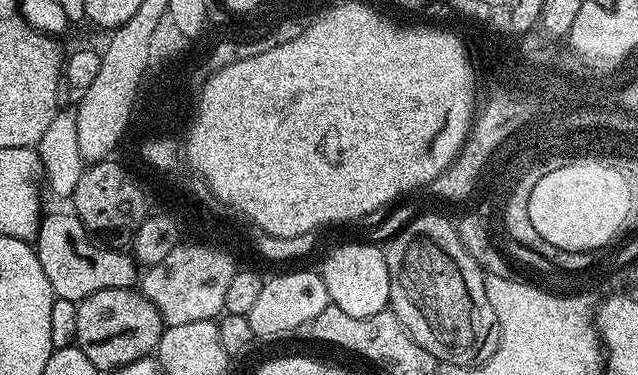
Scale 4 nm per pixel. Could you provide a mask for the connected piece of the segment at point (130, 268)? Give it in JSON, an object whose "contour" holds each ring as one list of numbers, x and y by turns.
{"contour":[[72,212,49,214,42,219,33,246,47,280,51,283,54,297,79,303,97,291,119,288,132,289,139,278,139,266,130,253,117,252,90,242,92,233]]}

